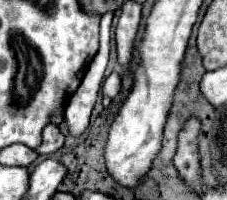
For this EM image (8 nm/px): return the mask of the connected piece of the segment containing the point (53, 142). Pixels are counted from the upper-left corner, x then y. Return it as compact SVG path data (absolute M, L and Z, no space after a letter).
M50 123L50 125L46 125L44 131L42 131L42 143L40 143L40 147L36 149L36 153L40 153L40 155L52 155L52 153L56 153L62 145L64 145L64 135L60 133L60 129L58 129L54 123Z

